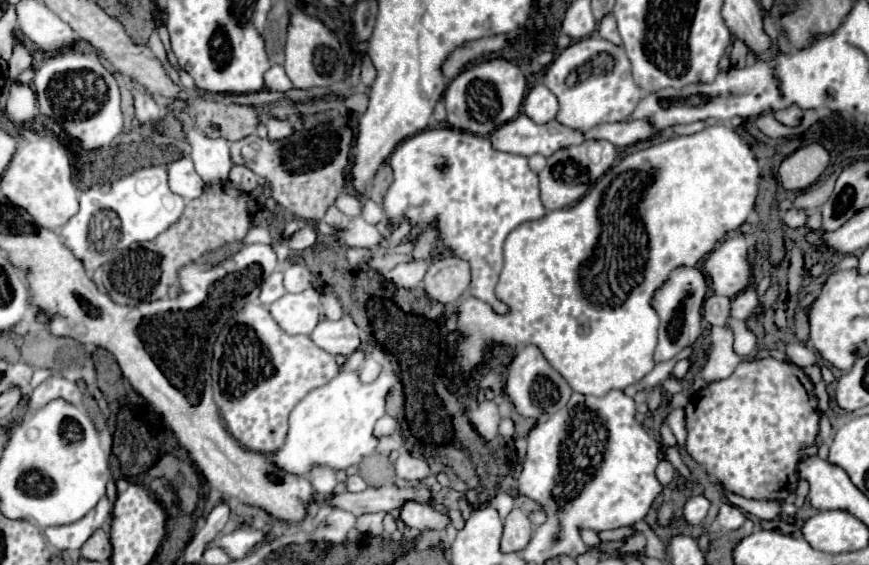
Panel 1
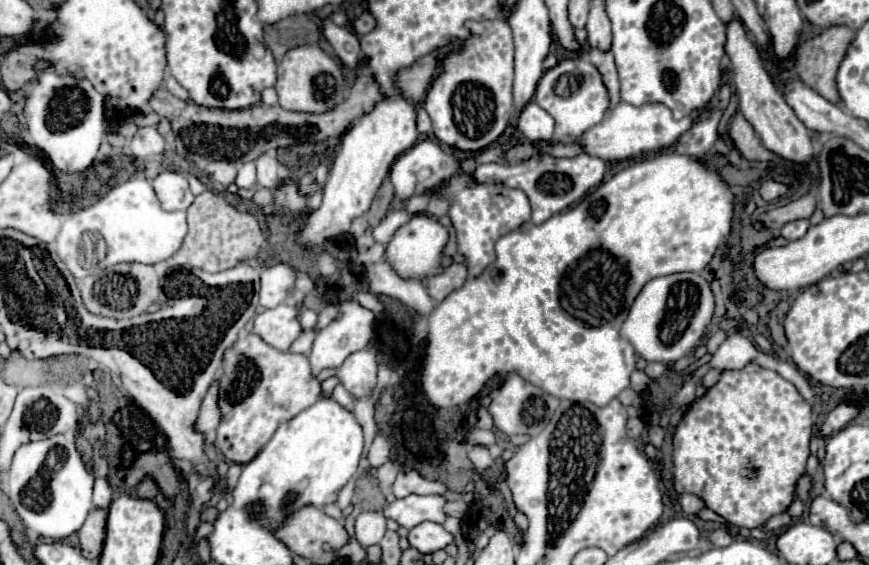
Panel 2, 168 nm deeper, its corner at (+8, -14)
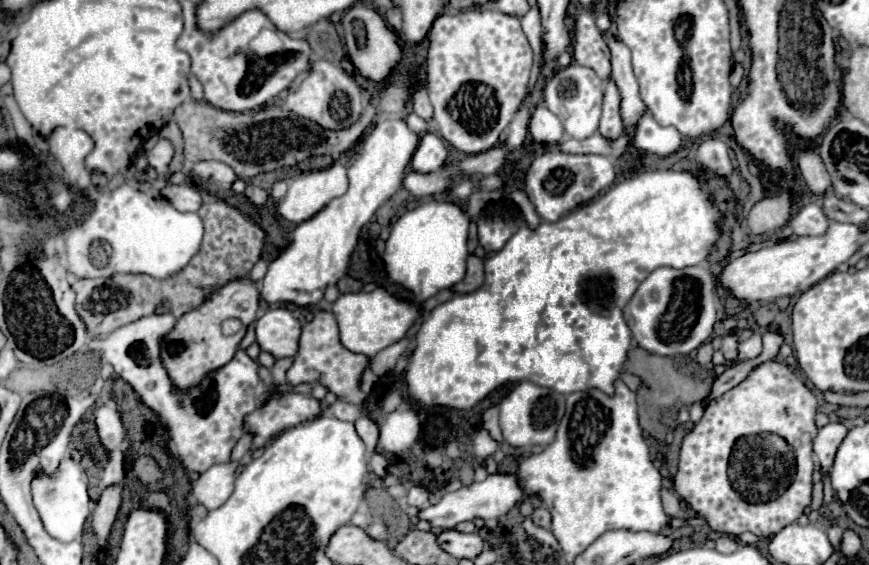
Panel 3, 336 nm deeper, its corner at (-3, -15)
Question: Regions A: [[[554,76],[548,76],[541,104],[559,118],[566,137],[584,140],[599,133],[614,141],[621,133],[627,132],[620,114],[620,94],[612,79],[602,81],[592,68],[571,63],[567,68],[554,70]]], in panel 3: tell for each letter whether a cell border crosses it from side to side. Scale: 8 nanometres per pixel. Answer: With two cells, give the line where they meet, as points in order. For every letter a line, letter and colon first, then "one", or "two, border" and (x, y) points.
A: two, border (605, 81), (601, 107), (597, 132)

